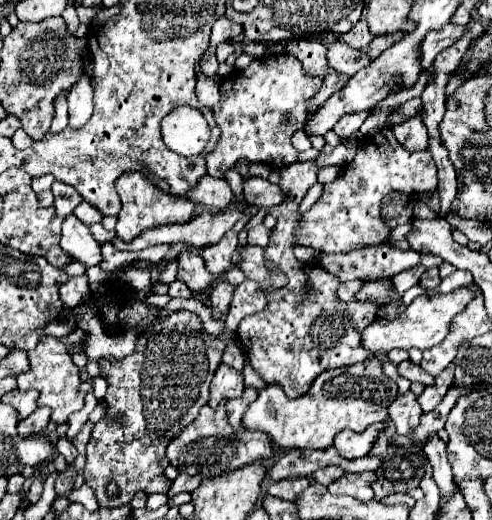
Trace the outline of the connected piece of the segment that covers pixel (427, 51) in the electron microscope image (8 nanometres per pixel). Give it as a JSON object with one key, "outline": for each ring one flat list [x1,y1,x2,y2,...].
{"outline":[[446,23,440,31,428,33,426,39,422,41,422,69,428,69,434,57,442,49,454,45,464,33,466,33,466,25,454,25,454,23]]}

